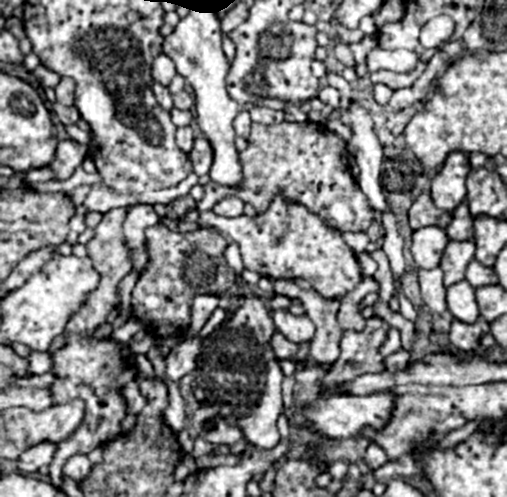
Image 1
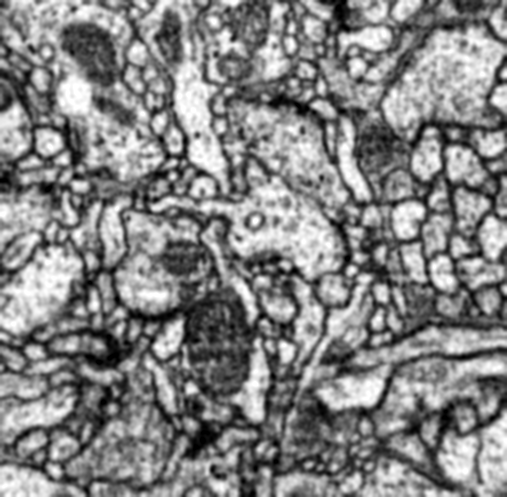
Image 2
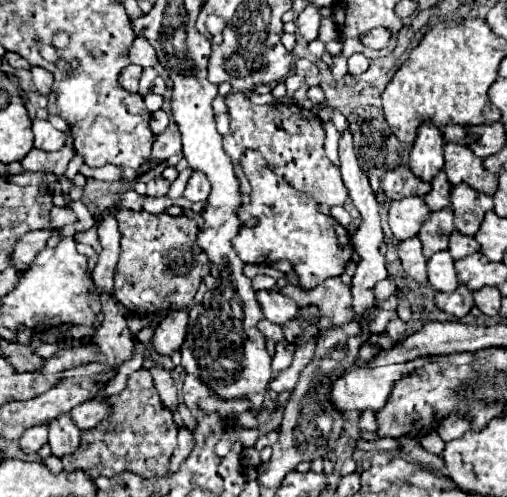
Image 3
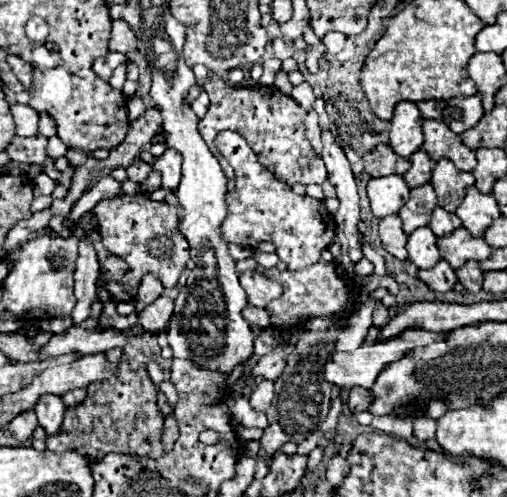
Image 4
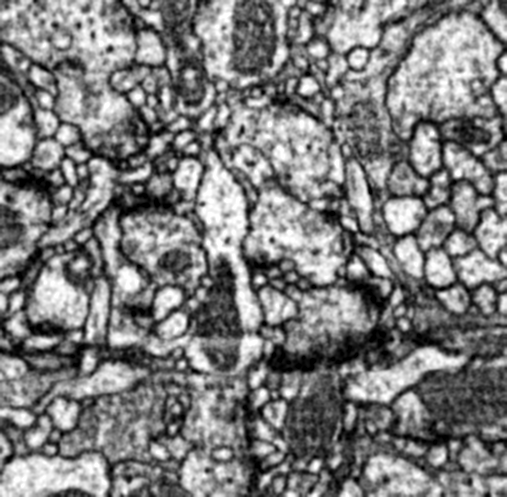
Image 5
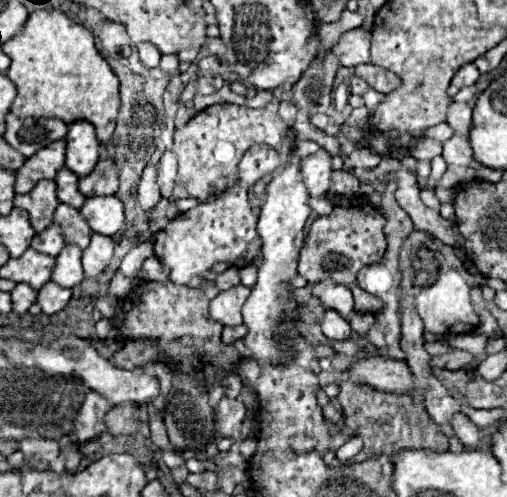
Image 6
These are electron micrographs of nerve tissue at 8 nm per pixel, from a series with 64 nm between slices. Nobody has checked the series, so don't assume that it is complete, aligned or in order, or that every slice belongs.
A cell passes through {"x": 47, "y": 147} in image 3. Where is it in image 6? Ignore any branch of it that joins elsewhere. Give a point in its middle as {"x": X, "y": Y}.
{"x": 458, "y": 114}

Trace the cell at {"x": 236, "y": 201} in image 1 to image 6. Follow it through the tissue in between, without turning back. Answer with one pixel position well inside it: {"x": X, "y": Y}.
{"x": 314, "y": 169}

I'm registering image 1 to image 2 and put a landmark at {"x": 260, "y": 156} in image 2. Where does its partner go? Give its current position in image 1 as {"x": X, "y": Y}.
{"x": 282, "y": 175}

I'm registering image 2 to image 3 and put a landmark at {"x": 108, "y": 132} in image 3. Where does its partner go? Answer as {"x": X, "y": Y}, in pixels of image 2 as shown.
{"x": 108, "y": 132}

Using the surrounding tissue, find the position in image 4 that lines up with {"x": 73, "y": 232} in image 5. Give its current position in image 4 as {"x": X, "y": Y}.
{"x": 55, "y": 221}

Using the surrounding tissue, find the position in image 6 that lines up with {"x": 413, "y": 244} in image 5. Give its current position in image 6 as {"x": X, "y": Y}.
{"x": 93, "y": 244}

